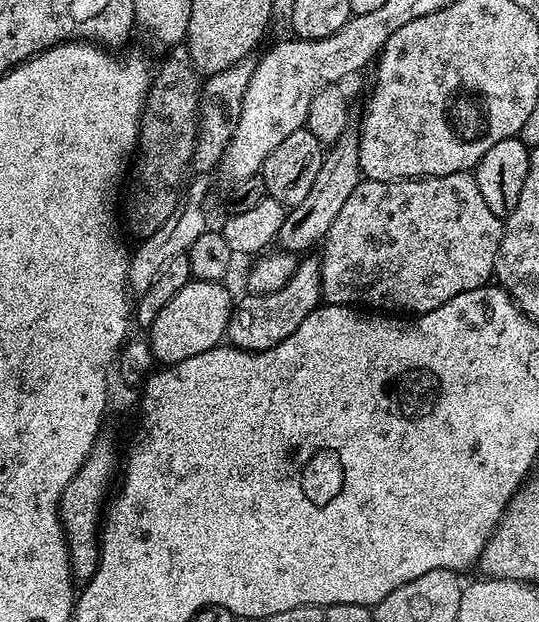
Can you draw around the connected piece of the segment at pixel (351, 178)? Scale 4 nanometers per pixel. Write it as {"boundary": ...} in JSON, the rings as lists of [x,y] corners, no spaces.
{"boundary":[[[348,127],[324,152],[321,171],[317,171],[317,179],[313,182],[309,195],[305,195],[302,203],[287,209],[287,218],[285,223],[281,223],[277,242],[280,250],[299,255],[302,254],[302,249],[311,249],[314,245],[316,248],[326,237],[333,219],[337,219],[341,207],[345,207],[349,195],[353,195],[361,180],[359,132],[358,128]]]}

